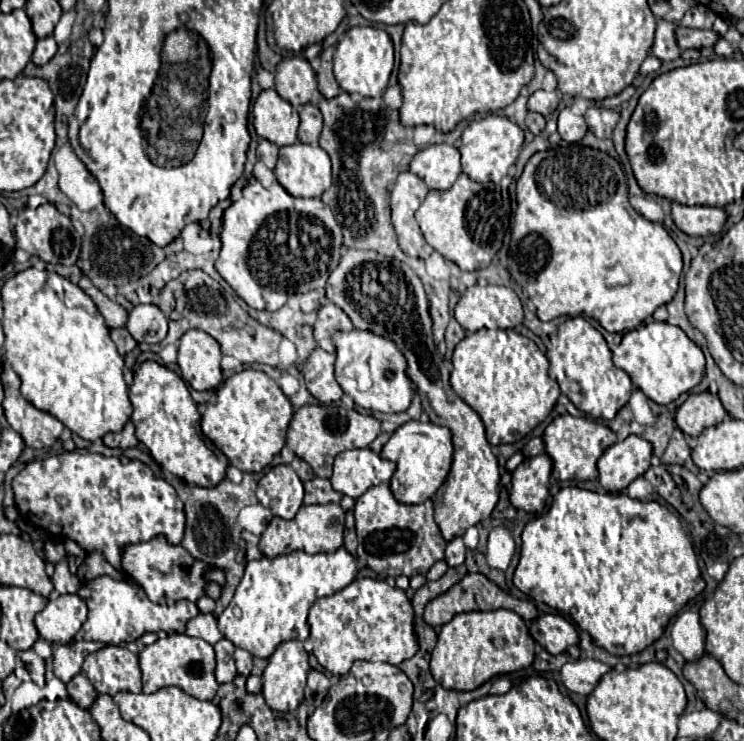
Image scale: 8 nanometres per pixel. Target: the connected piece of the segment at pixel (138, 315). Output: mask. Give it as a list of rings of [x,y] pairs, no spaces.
[[[136,305],[130,315],[126,329],[138,343],[160,343],[168,331],[168,319],[156,305]]]

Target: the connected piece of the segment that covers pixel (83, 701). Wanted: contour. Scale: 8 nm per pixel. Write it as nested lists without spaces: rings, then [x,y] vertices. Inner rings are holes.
[[[80,673],[80,675],[74,675],[72,679],[70,679],[70,683],[66,685],[66,689],[68,689],[68,695],[70,695],[70,699],[78,705],[78,707],[82,707],[82,709],[90,709],[90,705],[92,705],[92,701],[96,699],[96,691],[92,689],[92,683]]]

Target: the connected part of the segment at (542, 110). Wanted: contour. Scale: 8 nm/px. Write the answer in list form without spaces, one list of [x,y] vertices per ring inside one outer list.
[[[534,91],[528,99],[528,111],[536,111],[540,115],[550,115],[552,111],[556,111],[560,103],[560,97],[556,91]]]

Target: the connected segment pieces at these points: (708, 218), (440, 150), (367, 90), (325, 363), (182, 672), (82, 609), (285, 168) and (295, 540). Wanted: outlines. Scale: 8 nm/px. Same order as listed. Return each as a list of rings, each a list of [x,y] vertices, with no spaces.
[[[672,203],[672,219],[676,227],[686,235],[710,237],[724,229],[726,213],[720,207],[688,207]]]
[[[446,143],[430,145],[412,157],[410,173],[418,175],[430,191],[446,191],[462,173],[460,151]]]
[[[352,27],[344,33],[342,41],[336,45],[334,51],[334,77],[342,91],[346,93],[360,93],[362,97],[380,97],[388,85],[390,73],[394,67],[394,47],[386,31],[374,29],[374,27]]]
[[[316,347],[302,367],[308,391],[324,405],[330,405],[342,397],[342,387],[334,377],[334,355]]]
[[[172,633],[172,635],[160,635],[158,641],[152,645],[146,645],[140,651],[140,669],[142,669],[142,693],[156,693],[162,687],[174,685],[180,687],[184,693],[210,701],[216,695],[218,683],[214,679],[214,649],[202,639],[184,635],[184,633]]]
[[[60,595],[50,599],[46,607],[36,613],[34,625],[38,635],[50,643],[66,645],[80,631],[80,625],[86,621],[86,605],[76,595]]]
[[[300,141],[280,147],[274,175],[292,197],[320,197],[332,185],[328,153]]]
[[[338,503],[328,505],[302,505],[300,511],[292,521],[284,521],[274,517],[266,531],[260,535],[260,551],[266,557],[278,557],[292,551],[306,551],[306,553],[328,553],[342,547],[342,533],[344,533],[344,511]]]

